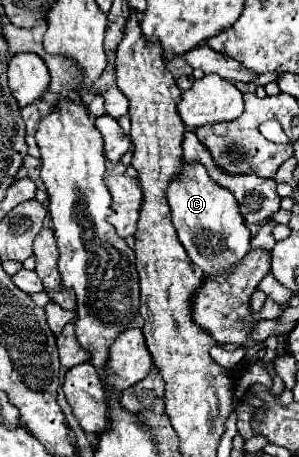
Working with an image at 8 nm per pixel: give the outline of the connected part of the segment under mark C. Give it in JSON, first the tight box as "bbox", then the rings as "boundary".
{"bbox":[165,162,251,274],"boundary":[[[183,162],[181,172],[177,172],[173,182],[167,186],[165,196],[179,242],[187,250],[191,262],[205,274],[231,270],[251,250],[251,232],[245,226],[235,196],[221,188],[207,174],[203,164]]]}

